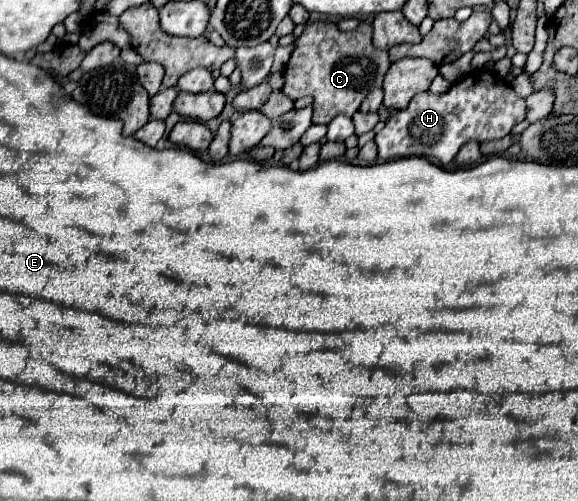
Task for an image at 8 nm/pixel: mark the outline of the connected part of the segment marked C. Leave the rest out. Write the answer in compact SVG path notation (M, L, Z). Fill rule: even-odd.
M316 21L308 23L304 33L296 39L294 51L286 65L286 83L282 91L292 99L310 95L314 99L314 123L328 125L336 115L354 115L366 95L382 87L384 75L388 73L390 59L388 51L380 51L372 45L372 25L362 23L358 29L344 33L336 23ZM388 61L388 63L386 63Z

